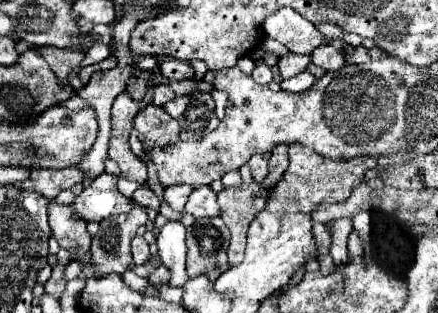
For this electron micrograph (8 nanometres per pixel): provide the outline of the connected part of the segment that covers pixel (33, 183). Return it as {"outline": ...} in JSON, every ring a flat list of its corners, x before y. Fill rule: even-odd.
{"outline":[[68,166,68,168,34,168,30,172,30,178,26,182,16,184,18,188,30,188,42,194,44,198,56,198,58,192,64,188,70,188,84,180,84,172,80,166]]}

